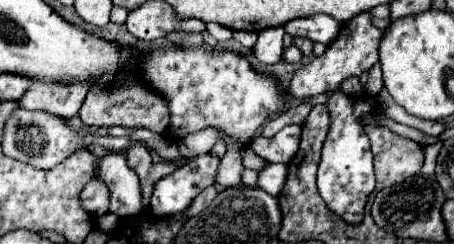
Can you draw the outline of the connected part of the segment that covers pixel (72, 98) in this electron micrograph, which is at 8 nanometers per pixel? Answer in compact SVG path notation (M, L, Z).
M36 81L26 89L26 93L18 103L22 109L46 111L68 121L74 115L78 115L88 89L90 89L90 83L76 83L76 85L52 83L50 85L50 83Z

